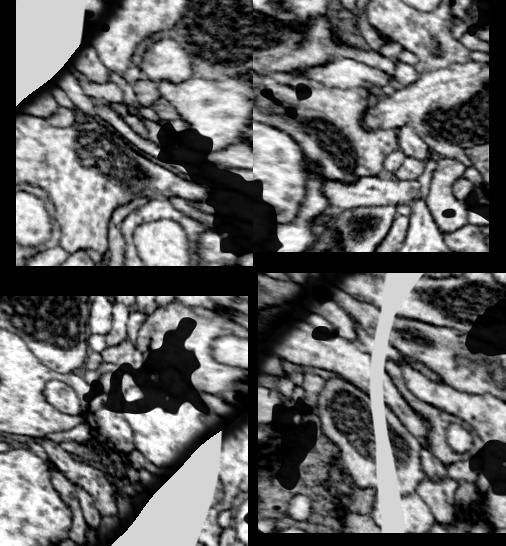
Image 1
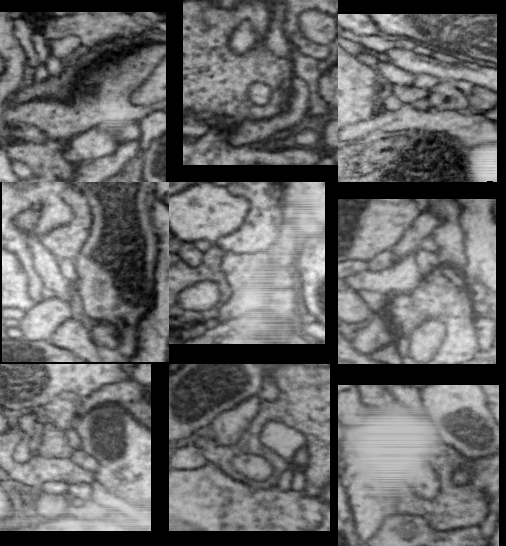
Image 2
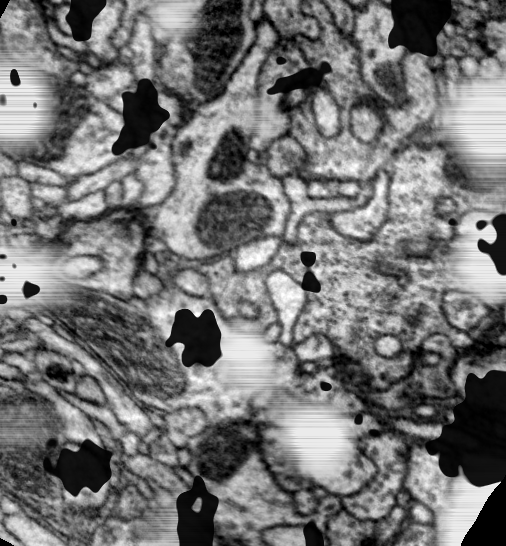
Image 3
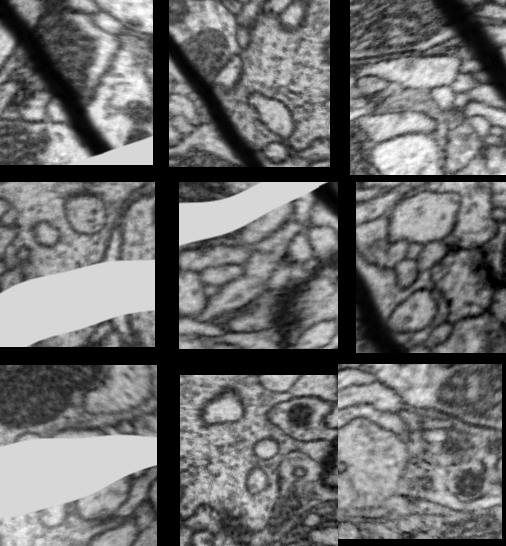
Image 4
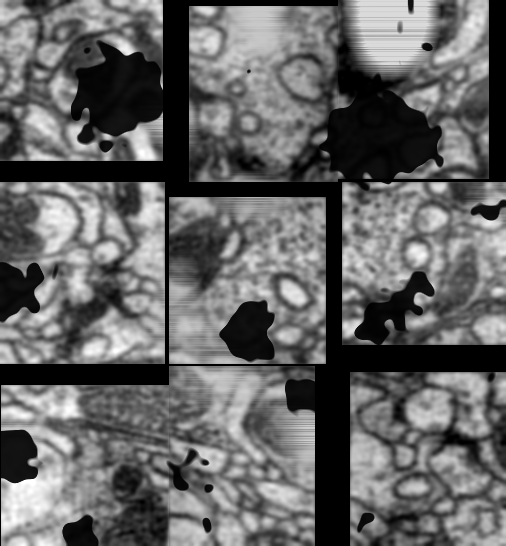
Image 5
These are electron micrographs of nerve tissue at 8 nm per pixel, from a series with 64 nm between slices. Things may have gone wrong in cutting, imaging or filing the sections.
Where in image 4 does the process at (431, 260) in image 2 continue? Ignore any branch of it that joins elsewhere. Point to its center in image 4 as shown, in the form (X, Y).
(301, 251)

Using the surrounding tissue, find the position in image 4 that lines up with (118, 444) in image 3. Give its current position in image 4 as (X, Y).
(426, 102)

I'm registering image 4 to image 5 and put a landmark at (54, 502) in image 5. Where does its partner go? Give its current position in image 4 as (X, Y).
(387, 493)

